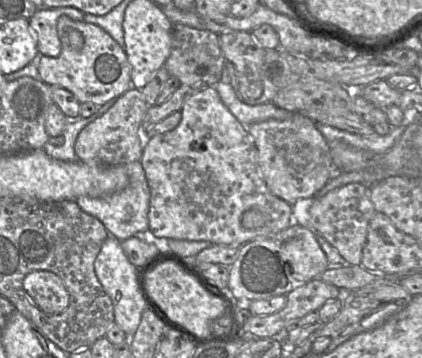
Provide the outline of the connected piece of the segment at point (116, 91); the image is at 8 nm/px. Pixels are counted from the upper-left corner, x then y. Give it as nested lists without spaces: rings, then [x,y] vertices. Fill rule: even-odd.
[[[61,16],[57,22],[57,33],[61,42],[60,54],[55,57],[41,57],[37,54],[31,61],[37,66],[39,80],[50,86],[58,85],[69,90],[79,103],[91,102],[98,106],[104,105],[113,98],[118,98],[133,88],[132,67],[125,49],[104,29],[91,23],[73,21],[67,16]],[[73,29],[81,32],[84,37],[81,50],[75,50],[70,45],[69,33]]]

